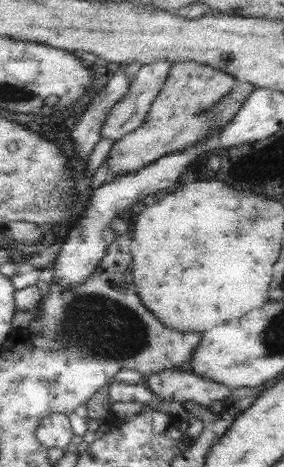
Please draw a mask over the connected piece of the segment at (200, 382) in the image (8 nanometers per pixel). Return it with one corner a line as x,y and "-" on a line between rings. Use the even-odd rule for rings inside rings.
179,368
165,369
146,376
144,382
152,388
154,395
164,401
194,401
207,407
214,401
226,402
233,391
233,388
226,384

